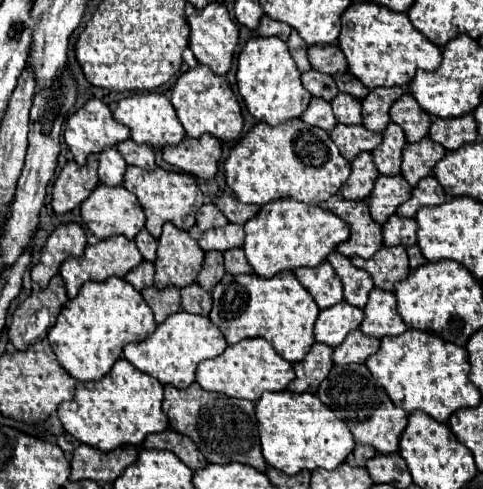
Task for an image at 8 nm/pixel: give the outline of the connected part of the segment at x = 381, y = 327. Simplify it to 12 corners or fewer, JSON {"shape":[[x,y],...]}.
{"shape":[[373,289],[361,331],[393,337],[407,331],[391,291]]}

